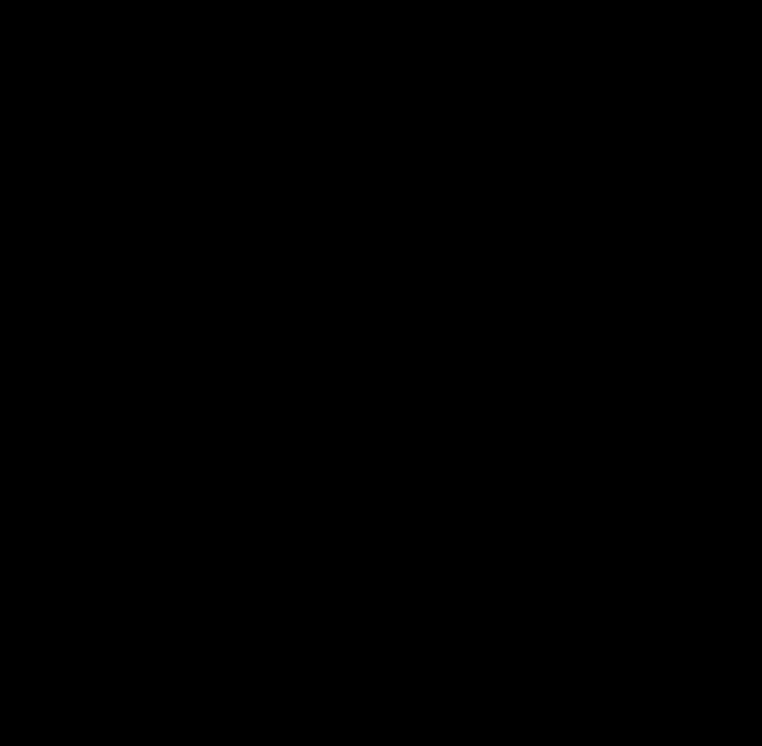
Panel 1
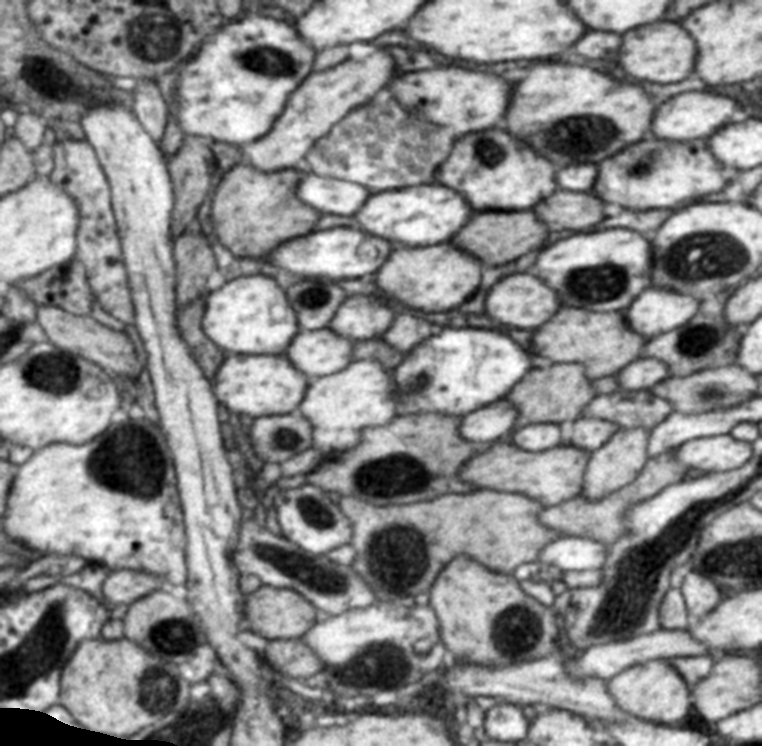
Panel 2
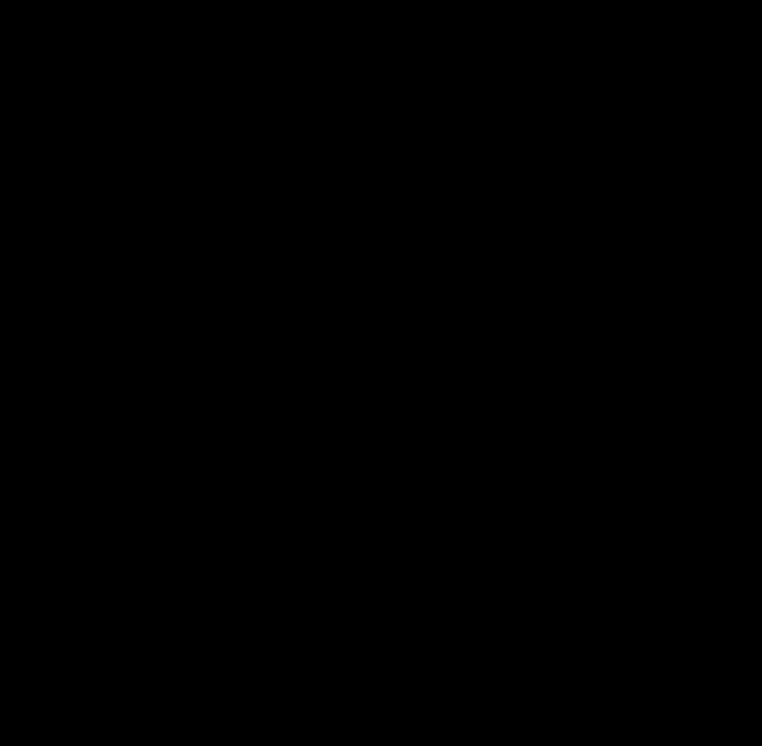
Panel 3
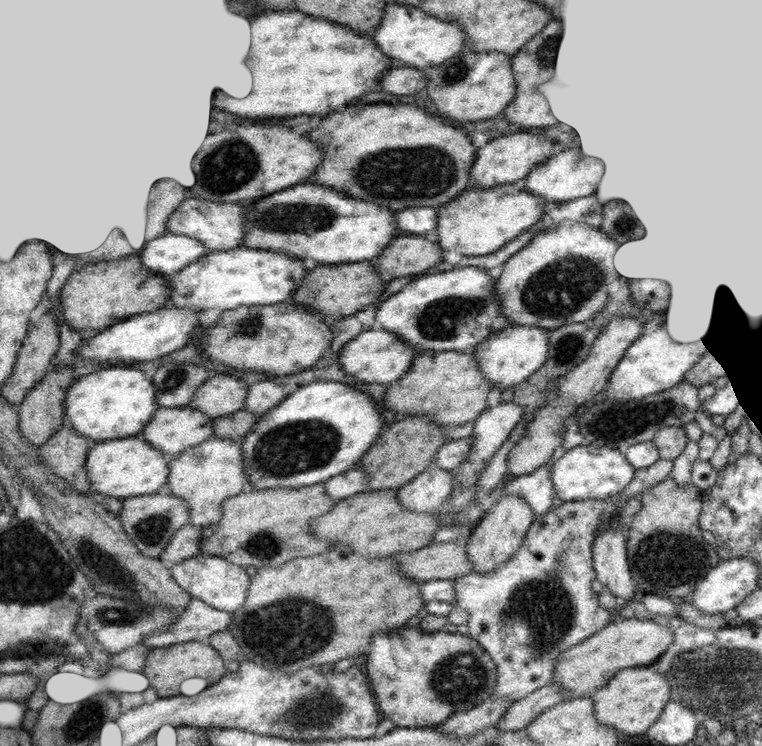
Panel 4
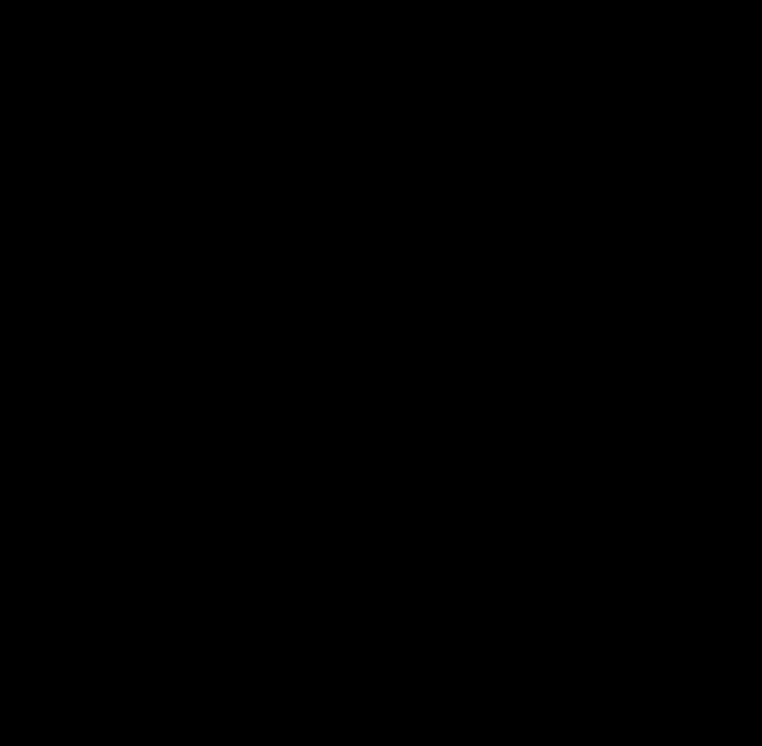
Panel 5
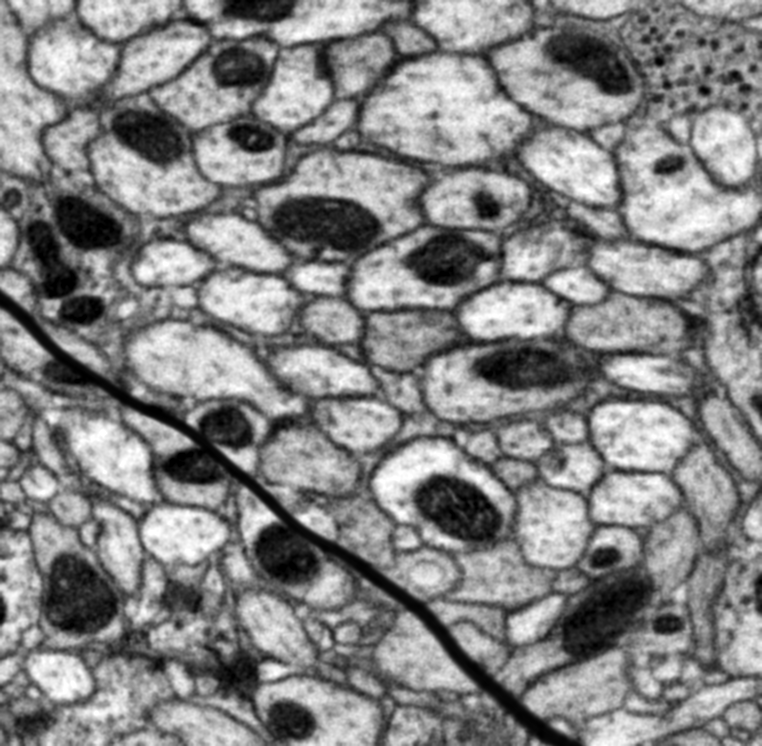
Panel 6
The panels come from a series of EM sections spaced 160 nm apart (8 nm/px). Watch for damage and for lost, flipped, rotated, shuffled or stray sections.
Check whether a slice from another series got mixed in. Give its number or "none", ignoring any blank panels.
none

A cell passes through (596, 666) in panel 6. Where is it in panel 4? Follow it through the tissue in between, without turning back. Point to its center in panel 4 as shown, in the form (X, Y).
(175, 670)

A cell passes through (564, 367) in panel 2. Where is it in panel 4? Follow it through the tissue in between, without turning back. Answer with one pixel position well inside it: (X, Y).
(406, 449)

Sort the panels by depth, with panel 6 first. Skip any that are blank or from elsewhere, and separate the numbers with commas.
6, 4, 2

